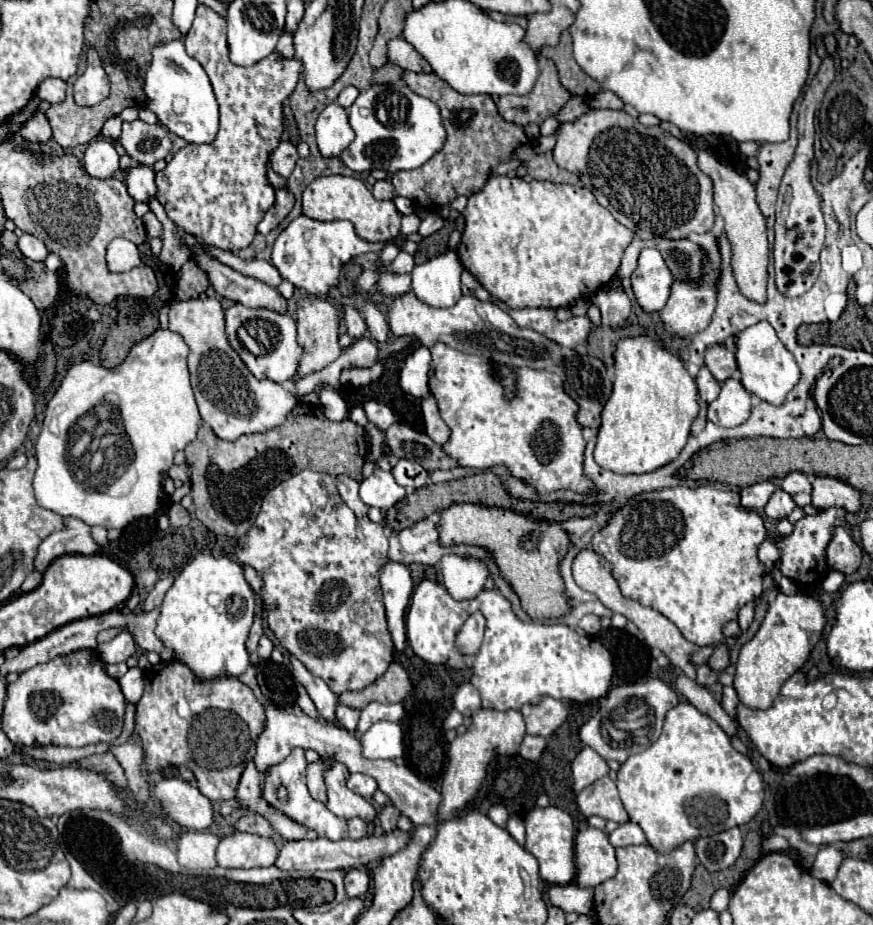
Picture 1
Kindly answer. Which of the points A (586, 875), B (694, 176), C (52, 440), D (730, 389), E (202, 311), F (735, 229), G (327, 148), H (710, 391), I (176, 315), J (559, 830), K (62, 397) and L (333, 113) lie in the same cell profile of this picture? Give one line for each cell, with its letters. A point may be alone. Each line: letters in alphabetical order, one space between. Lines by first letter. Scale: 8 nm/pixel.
A
B
C K
D
E I
F
G L
H
J

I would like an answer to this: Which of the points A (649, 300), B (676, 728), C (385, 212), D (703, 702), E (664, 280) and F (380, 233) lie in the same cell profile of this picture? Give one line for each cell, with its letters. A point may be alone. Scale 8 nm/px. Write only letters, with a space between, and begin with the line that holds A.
A E
B
C F
D

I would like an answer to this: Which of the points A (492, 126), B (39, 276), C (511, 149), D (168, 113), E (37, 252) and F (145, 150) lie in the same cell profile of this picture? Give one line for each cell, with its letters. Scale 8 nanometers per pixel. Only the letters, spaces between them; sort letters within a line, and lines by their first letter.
A C
B
D
E
F

